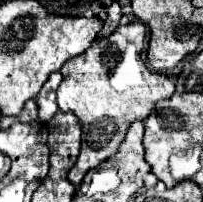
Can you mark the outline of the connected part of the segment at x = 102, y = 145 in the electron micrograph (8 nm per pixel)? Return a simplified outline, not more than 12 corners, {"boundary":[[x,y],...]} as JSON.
{"boundary":[[143,24],[67,60],[59,110],[83,126],[75,186],[171,98],[143,64]]}

